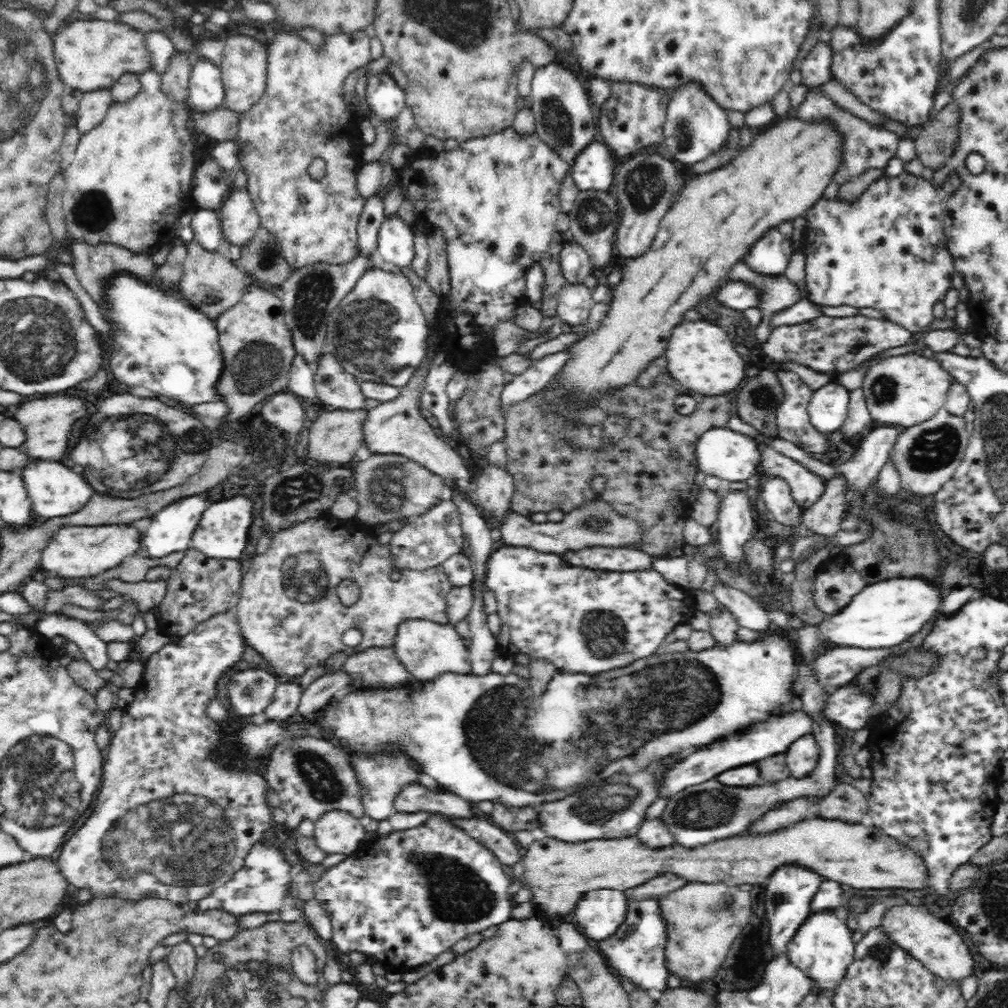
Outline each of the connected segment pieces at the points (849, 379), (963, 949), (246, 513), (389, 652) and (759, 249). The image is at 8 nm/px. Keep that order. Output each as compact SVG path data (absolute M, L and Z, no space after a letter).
M908 343L904 346L895 346L894 348L887 348L882 350L878 354L875 354L873 357L862 361L860 364L857 364L854 368L837 372L834 376L834 382L845 386L849 391L862 387L862 382L868 374L868 370L876 364L880 364L882 360L890 358L890 356L898 356L901 354L906 354L910 352L915 352L914 345Z
M904 902L902 906L886 910L879 928L896 946L942 979L960 982L966 975L978 971L969 945L962 940L961 933L951 922L944 921L941 916L933 916L924 905Z
M237 496L230 498L230 500L222 500L218 504L212 504L210 508L206 508L204 516L202 516L200 524L192 536L190 547L202 552L209 558L238 561L247 546L248 532L253 522L253 517L250 516L252 503L248 496Z
M373 646L349 654L343 669L358 676L354 686L382 684L384 688L390 688L412 680L406 668L396 660L393 647Z
M772 227L749 248L743 261L758 274L781 275L792 255L791 239L778 228Z

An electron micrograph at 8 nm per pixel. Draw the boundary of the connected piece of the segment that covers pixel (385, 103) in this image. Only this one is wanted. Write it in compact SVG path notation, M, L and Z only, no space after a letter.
M386 71L367 77L368 91L365 98L381 120L397 118L408 104L408 93Z

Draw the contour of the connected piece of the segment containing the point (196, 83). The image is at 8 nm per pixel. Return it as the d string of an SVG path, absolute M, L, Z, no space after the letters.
M199 57L191 69L188 99L201 112L210 112L214 108L224 107L223 98L224 86L220 68L208 58Z

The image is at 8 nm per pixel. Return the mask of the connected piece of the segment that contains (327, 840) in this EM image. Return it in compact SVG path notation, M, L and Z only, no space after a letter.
M343 810L325 812L314 821L313 839L327 854L347 854L365 845L366 830L358 818Z

